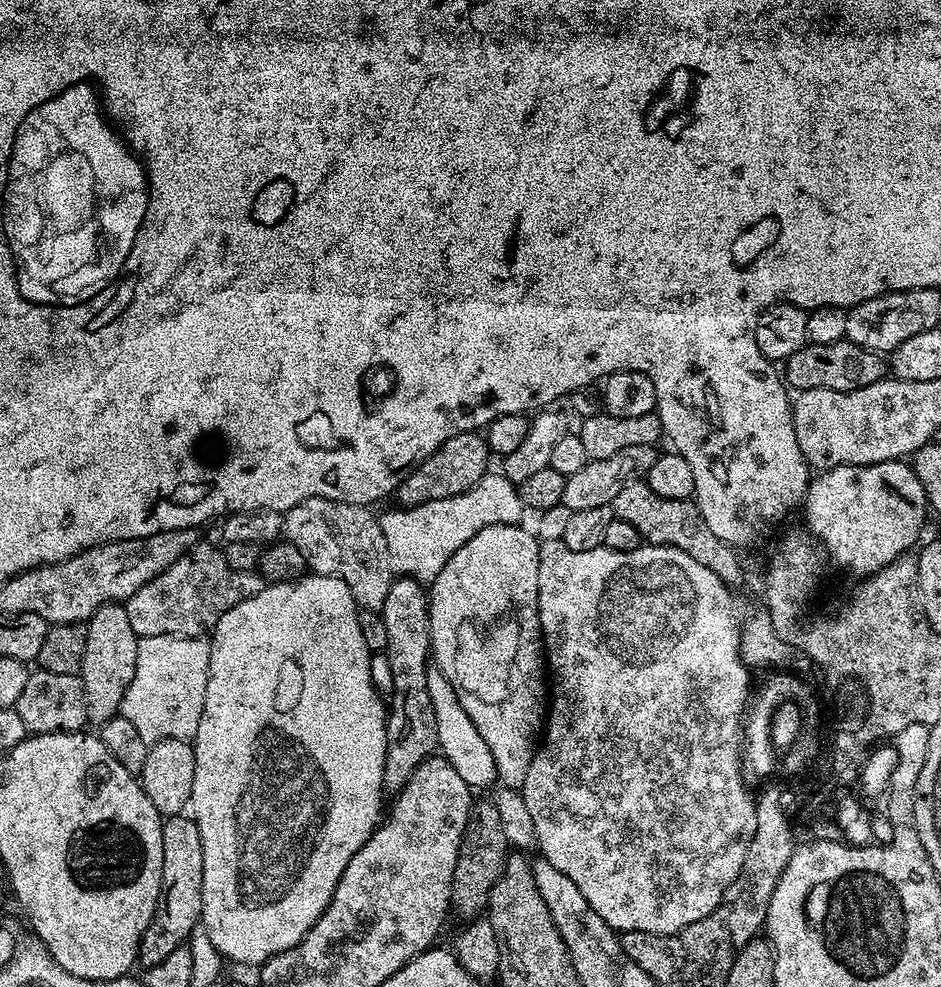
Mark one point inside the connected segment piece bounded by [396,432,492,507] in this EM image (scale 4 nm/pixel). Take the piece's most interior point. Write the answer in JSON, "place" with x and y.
{"place":[461,461]}

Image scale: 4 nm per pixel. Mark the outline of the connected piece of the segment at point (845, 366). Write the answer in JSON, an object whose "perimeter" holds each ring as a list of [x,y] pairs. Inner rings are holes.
{"perimeter":[[[847,338],[829,344],[807,343],[802,350],[790,354],[790,358],[783,361],[782,368],[785,378],[788,379],[787,387],[800,392],[815,388],[849,392],[855,388],[870,386],[886,376],[886,360],[881,353],[860,348]]]}

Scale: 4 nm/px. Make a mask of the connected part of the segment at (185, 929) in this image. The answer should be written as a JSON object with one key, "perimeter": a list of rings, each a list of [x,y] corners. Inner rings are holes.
{"perimeter":[[[191,815],[167,817],[162,823],[162,886],[156,917],[144,932],[139,963],[153,968],[162,958],[189,943],[188,935],[197,931],[202,914],[202,834]]]}

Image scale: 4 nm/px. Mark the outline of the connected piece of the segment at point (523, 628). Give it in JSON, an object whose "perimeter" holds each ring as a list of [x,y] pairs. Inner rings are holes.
{"perimeter":[[[519,523],[510,525],[492,525],[474,534],[464,546],[442,567],[435,581],[430,584],[428,592],[428,617],[430,618],[430,638],[432,639],[431,659],[446,674],[450,686],[454,686],[454,694],[458,694],[458,702],[462,702],[462,710],[470,714],[470,722],[478,726],[478,734],[482,734],[486,746],[490,746],[490,754],[494,754],[494,766],[499,783],[505,788],[523,789],[526,782],[526,770],[530,770],[532,755],[538,747],[538,737],[546,724],[546,649],[540,630],[540,611],[538,610],[538,554],[540,540]]]}

